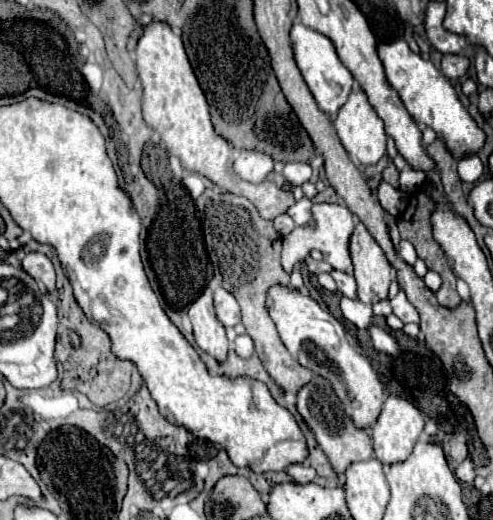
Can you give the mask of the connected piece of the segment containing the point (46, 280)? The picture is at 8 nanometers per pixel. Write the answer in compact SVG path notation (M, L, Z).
M27 253L21 265L35 281L43 283L49 293L55 291L55 269L53 263L43 253Z

